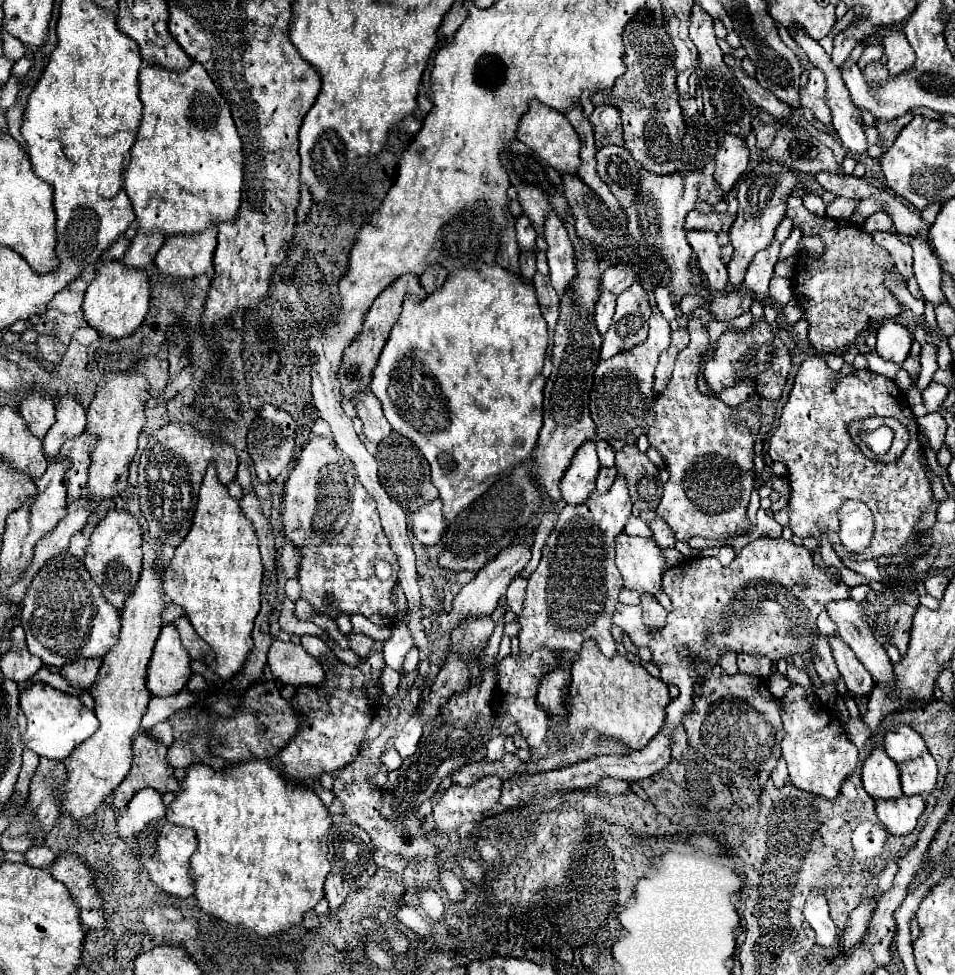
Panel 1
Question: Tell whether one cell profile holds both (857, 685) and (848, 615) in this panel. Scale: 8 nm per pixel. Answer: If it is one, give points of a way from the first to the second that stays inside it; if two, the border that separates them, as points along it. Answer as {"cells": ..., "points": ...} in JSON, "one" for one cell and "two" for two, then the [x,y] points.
{"cells":"two","points":[[837,635],[852,649],[858,661],[870,672],[875,685]]}

